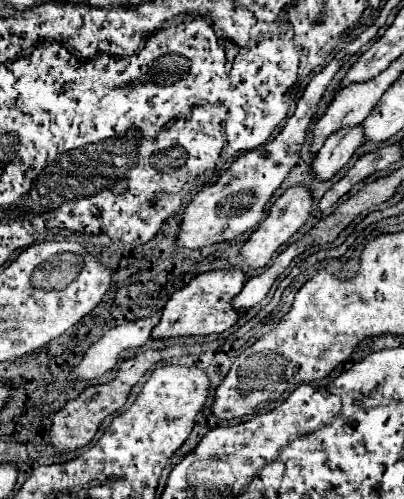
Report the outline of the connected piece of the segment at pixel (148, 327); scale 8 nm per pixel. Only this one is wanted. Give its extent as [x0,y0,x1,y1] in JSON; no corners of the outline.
[72,312,162,380]

